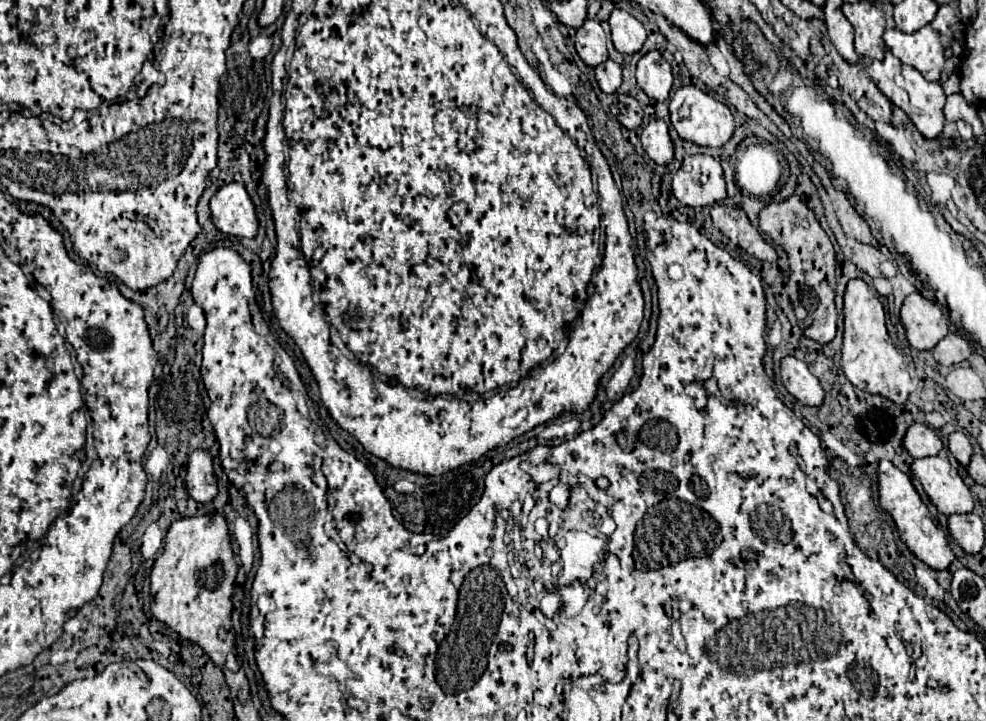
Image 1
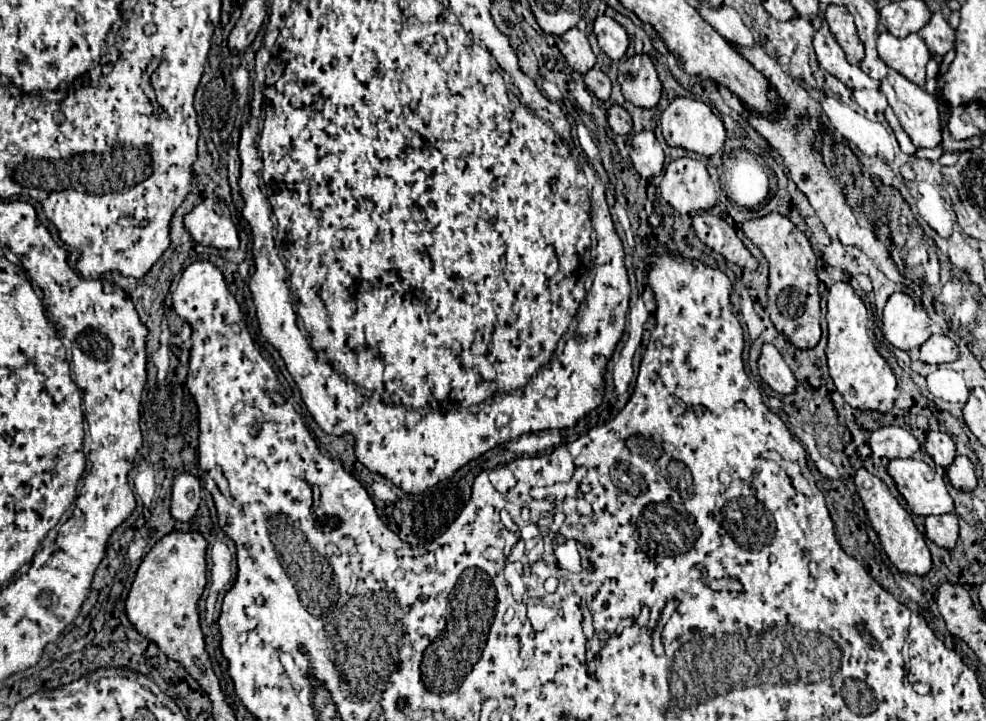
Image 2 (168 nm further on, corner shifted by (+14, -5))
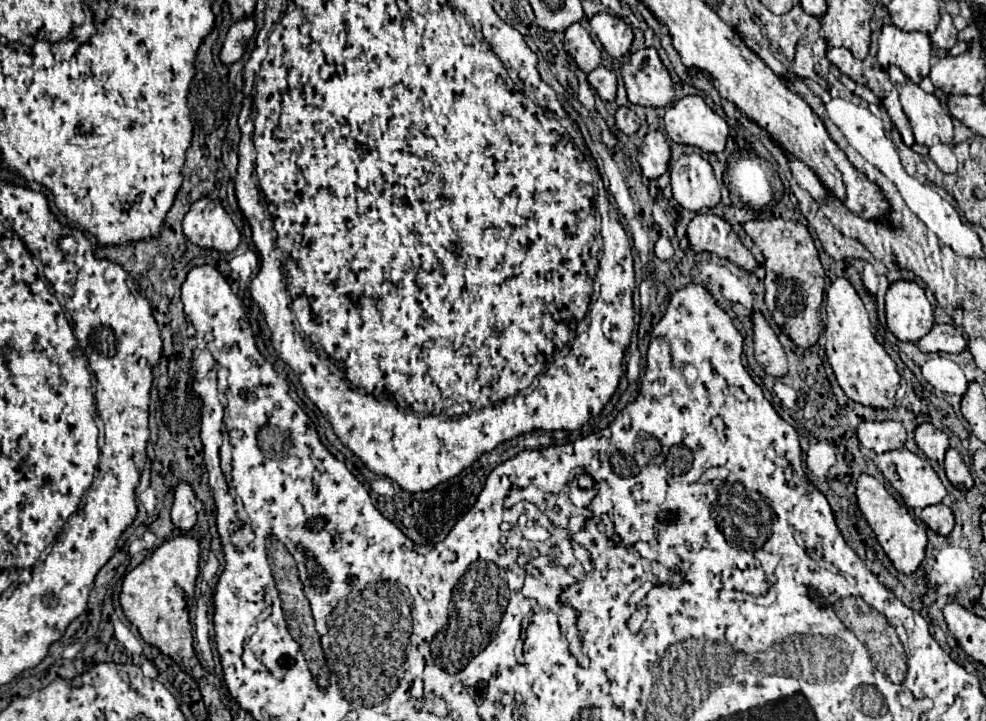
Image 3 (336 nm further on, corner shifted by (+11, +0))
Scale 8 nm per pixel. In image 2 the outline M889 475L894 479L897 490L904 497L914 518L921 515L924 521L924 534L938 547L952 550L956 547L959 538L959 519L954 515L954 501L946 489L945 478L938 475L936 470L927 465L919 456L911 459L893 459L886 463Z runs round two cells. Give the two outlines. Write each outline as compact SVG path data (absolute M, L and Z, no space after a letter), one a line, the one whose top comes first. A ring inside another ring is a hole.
M919 456L911 459L893 459L886 463L889 475L894 479L897 490L904 497L909 510L914 518L921 515L920 519L929 517L930 515L945 515L954 513L954 501L950 497L950 492L946 489L945 478L938 475L936 470L927 465Z
M954 513L930 515L923 519L924 534L938 547L952 550L959 538L959 519Z

